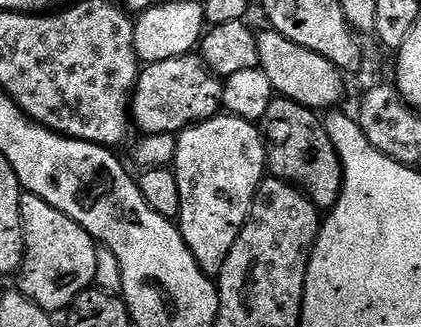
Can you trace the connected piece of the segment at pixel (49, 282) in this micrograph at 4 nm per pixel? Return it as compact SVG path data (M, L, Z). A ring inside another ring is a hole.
M21 192L20 218L24 224L24 278L18 285L19 292L45 311L71 306L78 294L93 288L97 242L74 219L32 193Z

